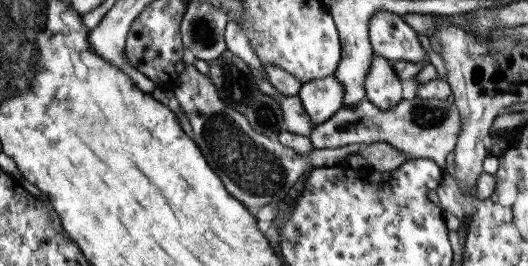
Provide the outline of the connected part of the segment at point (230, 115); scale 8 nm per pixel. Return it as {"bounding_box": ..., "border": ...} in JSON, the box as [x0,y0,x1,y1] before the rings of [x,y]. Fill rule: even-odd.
{"bounding_box":[175,48,406,214],"border":[[[186,48],[184,52],[183,63],[186,67],[179,74],[180,80],[175,88],[175,96],[193,128],[194,142],[208,158],[208,166],[222,180],[226,190],[242,202],[250,214],[272,202],[278,203],[287,198],[291,188],[299,182],[299,178],[310,165],[314,165],[314,168],[342,165],[352,154],[364,157],[369,163],[367,169],[378,172],[396,170],[406,162],[406,156],[388,142],[349,144],[334,149],[315,149],[310,154],[298,154],[284,146],[279,139],[272,140],[254,131],[243,114],[220,99],[211,77],[206,77],[194,67],[197,60],[195,55]]]}

